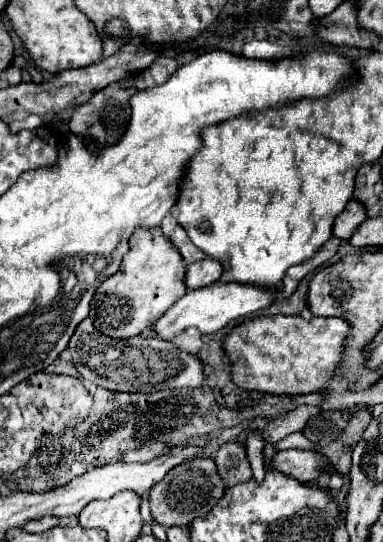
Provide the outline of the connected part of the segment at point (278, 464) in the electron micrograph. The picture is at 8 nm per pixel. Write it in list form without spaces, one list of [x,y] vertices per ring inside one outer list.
[[[281,450],[269,462],[273,470],[291,476],[299,482],[321,478],[323,476],[321,468],[325,464],[329,464],[329,460],[323,454],[311,450]]]

